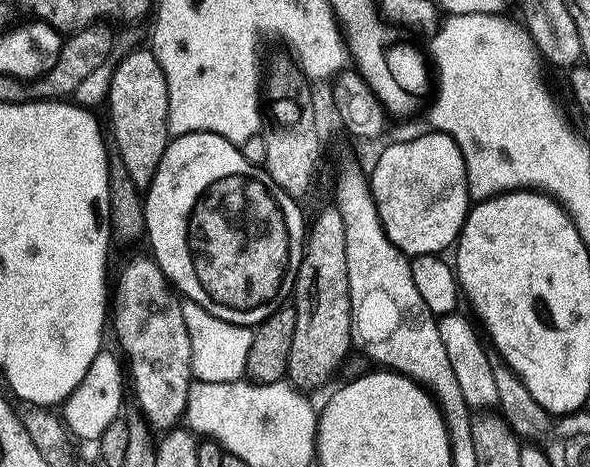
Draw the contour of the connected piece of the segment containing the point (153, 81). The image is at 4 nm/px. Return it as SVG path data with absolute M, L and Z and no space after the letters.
M152 49L137 50L134 54L127 55L118 66L115 66L113 79L109 85L108 106L109 122L113 125L113 134L111 130L112 145L123 160L123 164L127 166L131 180L135 182L140 191L148 191L149 185L155 180L155 172L159 170L159 164L171 141L167 76L163 72L161 62L153 55Z

